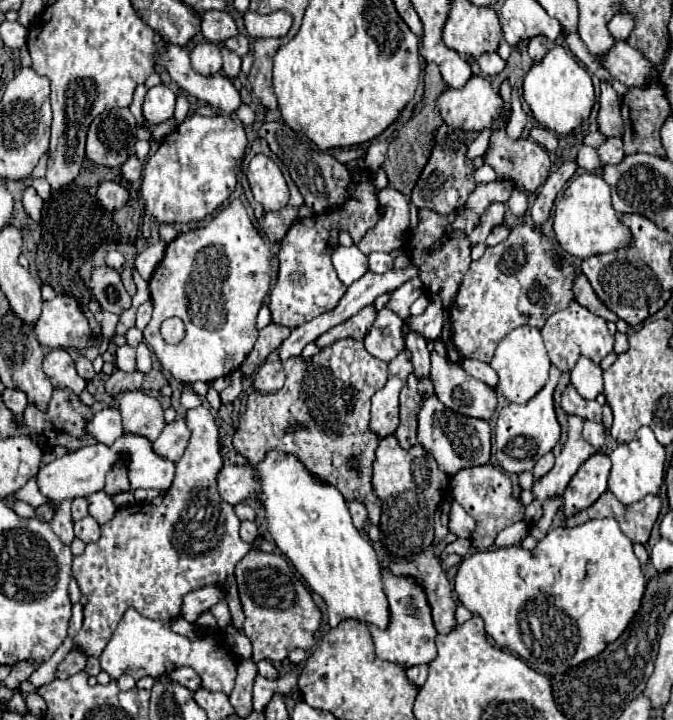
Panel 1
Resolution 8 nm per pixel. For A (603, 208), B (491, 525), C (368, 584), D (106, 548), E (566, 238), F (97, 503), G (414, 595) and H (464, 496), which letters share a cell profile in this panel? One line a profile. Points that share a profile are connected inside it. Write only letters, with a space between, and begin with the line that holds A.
A E
B H
C
D
F
G

